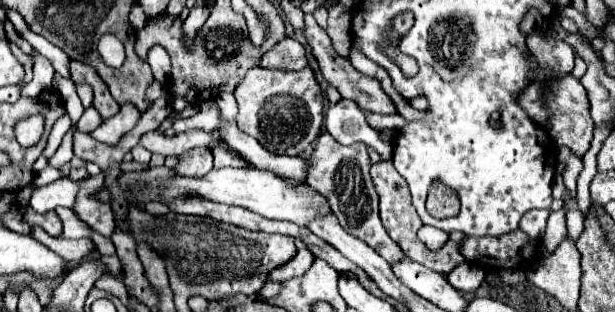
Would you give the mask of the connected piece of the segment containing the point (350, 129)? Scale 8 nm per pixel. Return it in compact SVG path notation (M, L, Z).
M339 100L327 110L325 128L343 146L365 142L373 146L381 154L381 158L391 158L391 144L379 140L379 134L367 124L365 112L359 110L359 106L351 100Z

